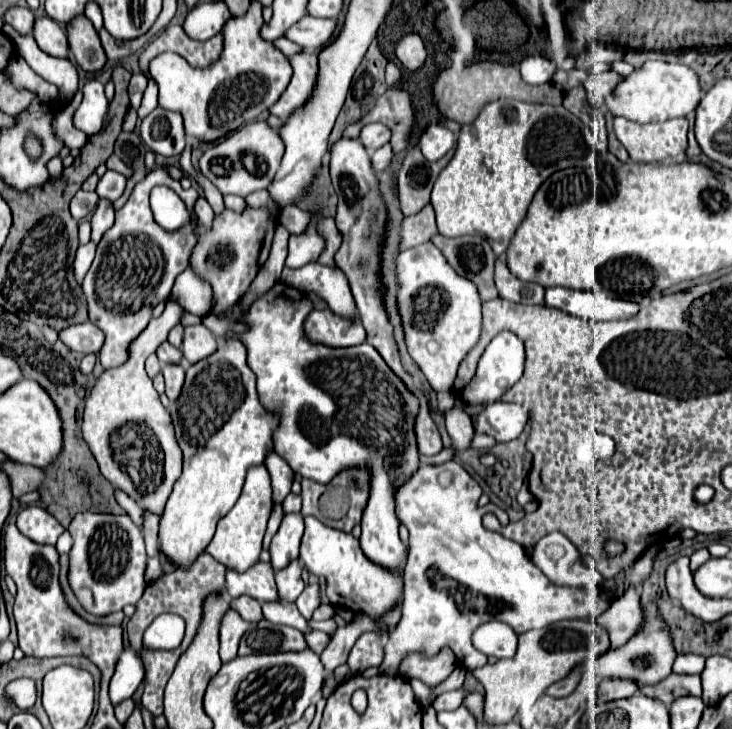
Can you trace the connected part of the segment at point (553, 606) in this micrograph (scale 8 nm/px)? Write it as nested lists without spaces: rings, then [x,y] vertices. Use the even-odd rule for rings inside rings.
[[[449,460],[439,466],[421,466],[415,472],[415,478],[411,478],[407,486],[399,488],[399,494],[395,498],[396,512],[399,514],[401,524],[409,526],[409,560],[405,564],[405,604],[403,604],[401,624],[397,624],[395,632],[385,644],[385,660],[379,666],[381,674],[395,676],[399,668],[401,676],[415,676],[421,682],[425,682],[429,688],[437,688],[457,668],[455,664],[457,660],[459,664],[467,664],[467,670],[481,668],[487,664],[487,656],[483,656],[473,646],[471,636],[481,624],[489,620],[505,622],[511,628],[515,628],[517,634],[521,634],[567,618],[597,618],[609,608],[611,600],[599,588],[587,590],[587,588],[569,588],[569,586],[551,584],[549,578],[531,562],[531,558],[527,556],[521,544],[501,536],[499,532],[485,530],[481,524],[483,514],[493,512],[503,526],[509,524],[509,516],[497,504],[487,504],[485,508],[477,506],[481,494],[483,494],[481,486],[455,460]]]

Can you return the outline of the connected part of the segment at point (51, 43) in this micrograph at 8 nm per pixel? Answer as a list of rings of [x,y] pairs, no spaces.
[[[37,18],[33,36],[43,52],[57,58],[69,58],[69,40],[65,28],[61,28],[51,18]]]

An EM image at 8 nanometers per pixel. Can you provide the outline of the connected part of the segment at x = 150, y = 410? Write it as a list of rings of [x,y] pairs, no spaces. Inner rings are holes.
[[[167,298],[161,318],[151,320],[147,330],[133,342],[131,358],[119,368],[105,370],[97,380],[83,414],[83,436],[95,452],[101,474],[119,490],[129,494],[141,508],[151,514],[163,516],[165,502],[173,490],[173,484],[183,470],[183,450],[179,448],[173,418],[159,400],[159,392],[153,388],[151,378],[145,372],[145,360],[149,354],[167,340],[171,326],[181,324],[185,310],[173,298]],[[145,434],[153,434],[155,440],[139,440]]]

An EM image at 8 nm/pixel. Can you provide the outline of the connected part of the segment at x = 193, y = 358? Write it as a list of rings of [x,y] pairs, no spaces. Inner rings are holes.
[[[203,324],[185,328],[183,354],[185,354],[187,364],[195,364],[195,362],[211,356],[215,350],[217,350],[217,340],[209,328],[205,328]]]

